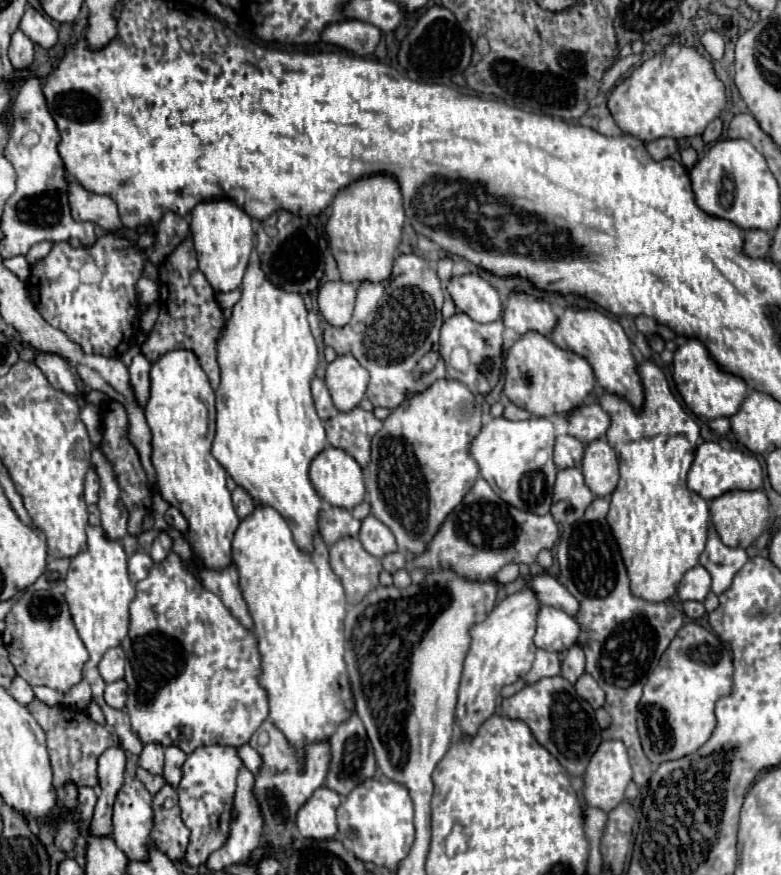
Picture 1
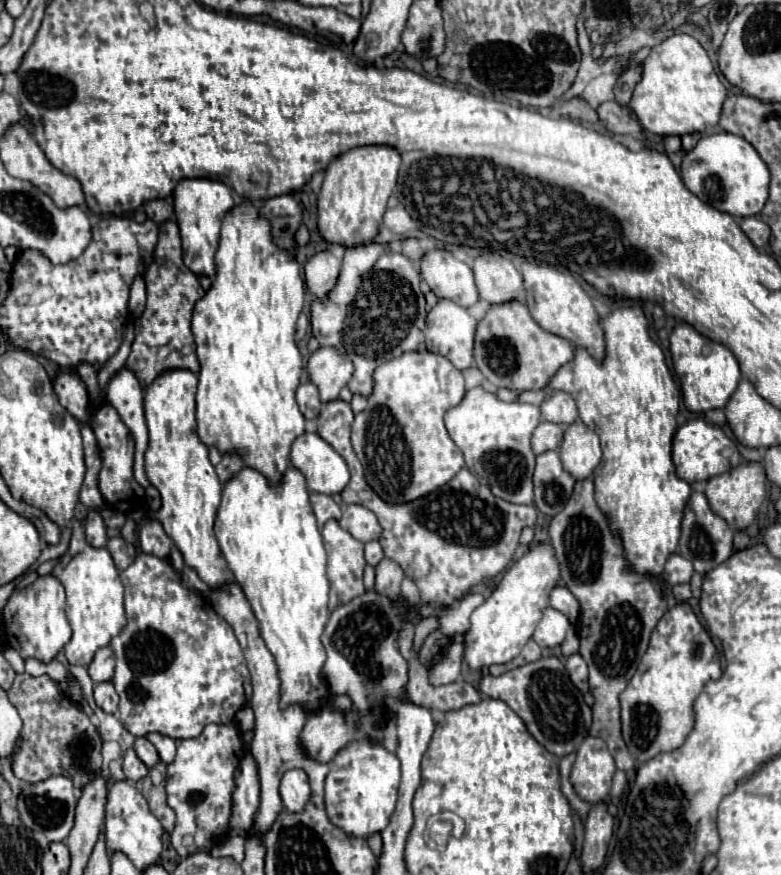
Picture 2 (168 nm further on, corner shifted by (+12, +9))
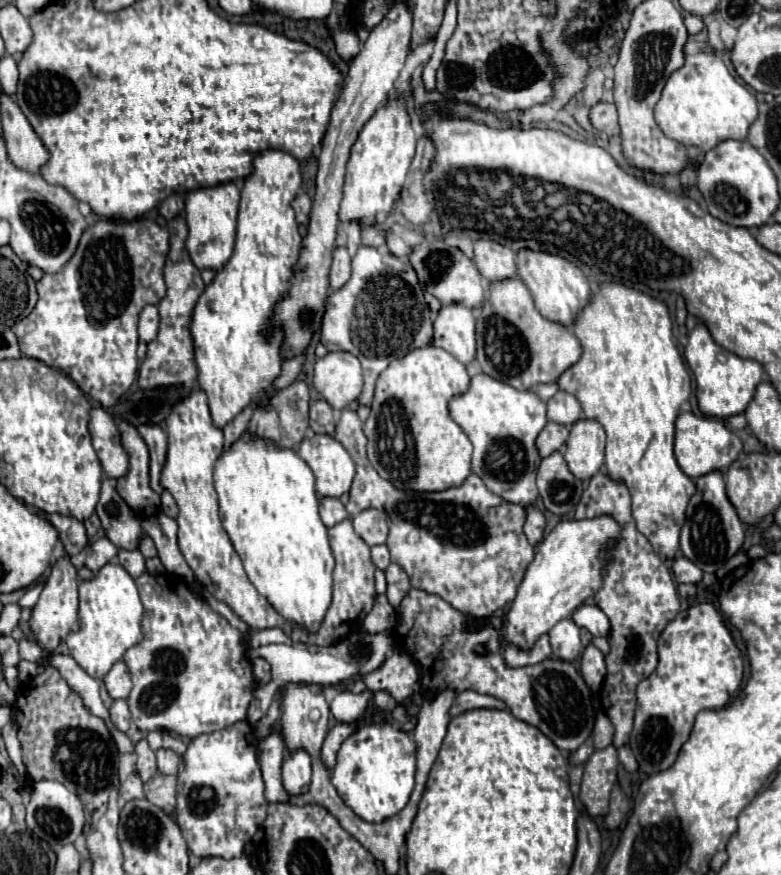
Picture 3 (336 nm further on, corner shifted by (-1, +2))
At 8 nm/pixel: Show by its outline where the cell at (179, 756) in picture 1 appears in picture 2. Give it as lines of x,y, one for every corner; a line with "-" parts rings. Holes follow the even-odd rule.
151,733
151,735
147,735
147,739
157,747
161,761
165,765
169,765
173,761
173,757
175,757
175,749
177,749
175,741
171,737
165,737
165,735
159,735
159,733

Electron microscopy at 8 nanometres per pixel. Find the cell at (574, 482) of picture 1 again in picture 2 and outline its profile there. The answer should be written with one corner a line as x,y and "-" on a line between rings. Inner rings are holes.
545,451
537,455
533,483
535,483
535,507
549,517
563,511
575,487
575,479
563,469
557,451

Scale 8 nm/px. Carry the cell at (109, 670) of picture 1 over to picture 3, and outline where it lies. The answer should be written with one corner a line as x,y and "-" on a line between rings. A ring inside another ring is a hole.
120,660
112,666
112,670
106,674
104,678
104,686
108,690
108,694
112,696
112,700
116,698
128,698
130,690
132,690
132,682
130,682
130,672
128,666

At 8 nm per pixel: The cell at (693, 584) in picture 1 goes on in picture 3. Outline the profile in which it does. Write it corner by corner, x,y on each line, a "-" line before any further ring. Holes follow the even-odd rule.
676,556
674,564
672,564
672,572
676,582
686,582
686,584
698,584
702,580
702,570
690,562
684,556

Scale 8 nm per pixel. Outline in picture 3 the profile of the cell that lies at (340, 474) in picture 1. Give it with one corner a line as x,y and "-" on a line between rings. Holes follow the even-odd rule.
326,434
304,438
304,442
300,442
298,456
314,472
316,492
322,498
340,498
344,492
350,490
356,468
350,454
336,438

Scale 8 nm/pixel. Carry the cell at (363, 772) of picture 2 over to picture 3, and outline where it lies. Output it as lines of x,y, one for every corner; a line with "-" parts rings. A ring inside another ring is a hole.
374,720
358,726
340,746
332,784
346,806
366,822
382,822
398,814
410,800
416,772
416,742
390,720

